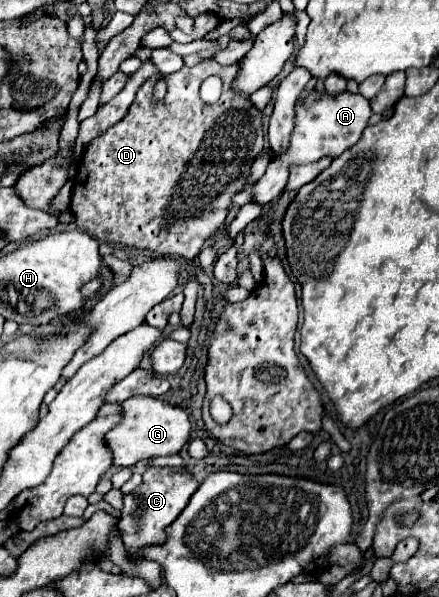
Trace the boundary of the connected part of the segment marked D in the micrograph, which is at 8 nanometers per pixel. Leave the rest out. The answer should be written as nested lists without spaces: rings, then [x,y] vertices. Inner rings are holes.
[[[202,60],[192,68],[184,66],[182,70],[164,76],[168,84],[164,100],[152,98],[156,76],[146,80],[128,108],[128,114],[104,134],[96,136],[84,150],[82,162],[78,162],[70,202],[76,228],[108,244],[114,242],[138,250],[154,250],[158,254],[182,256],[192,262],[200,254],[204,242],[224,224],[234,194],[242,190],[254,158],[264,150],[262,112],[232,88],[238,70],[240,64],[220,66],[216,60]],[[210,74],[220,76],[224,82],[224,92],[214,104],[202,102],[198,94],[200,84]]]

